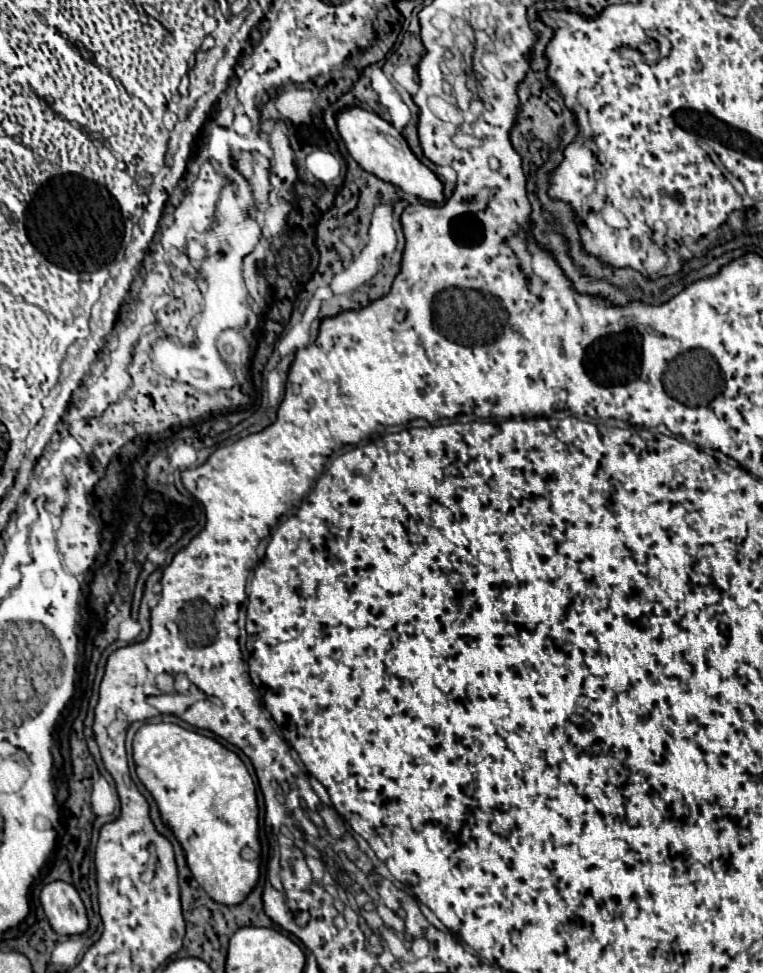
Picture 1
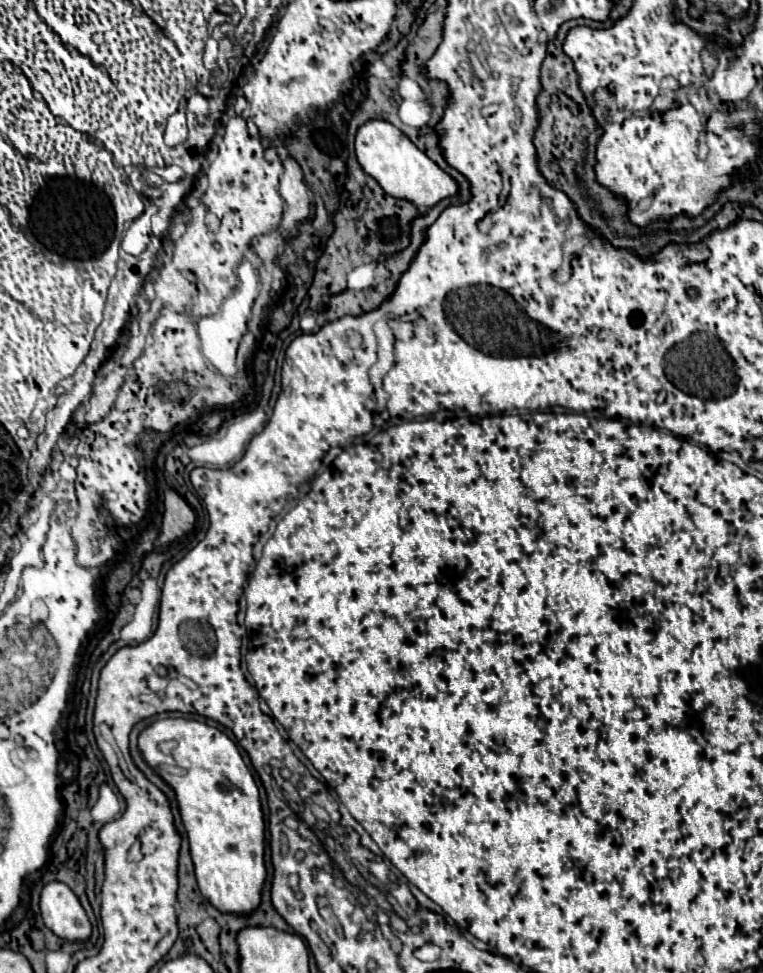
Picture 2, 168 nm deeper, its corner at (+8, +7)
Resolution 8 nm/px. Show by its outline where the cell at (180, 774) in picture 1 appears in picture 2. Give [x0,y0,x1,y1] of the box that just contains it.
[138,719,266,913]

